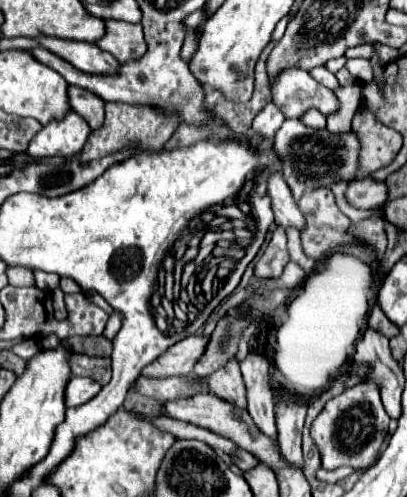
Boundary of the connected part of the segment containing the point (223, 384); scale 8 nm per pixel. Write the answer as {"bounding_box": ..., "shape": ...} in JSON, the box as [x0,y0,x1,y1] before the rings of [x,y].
{"bounding_box":[209,361,247,409],"shape":[[[229,361],[229,365],[225,365],[225,369],[219,369],[217,373],[213,373],[209,379],[209,391],[217,397],[221,397],[223,401],[245,409],[247,407],[247,397],[245,397],[245,385],[241,379],[241,371],[237,361]]]}

